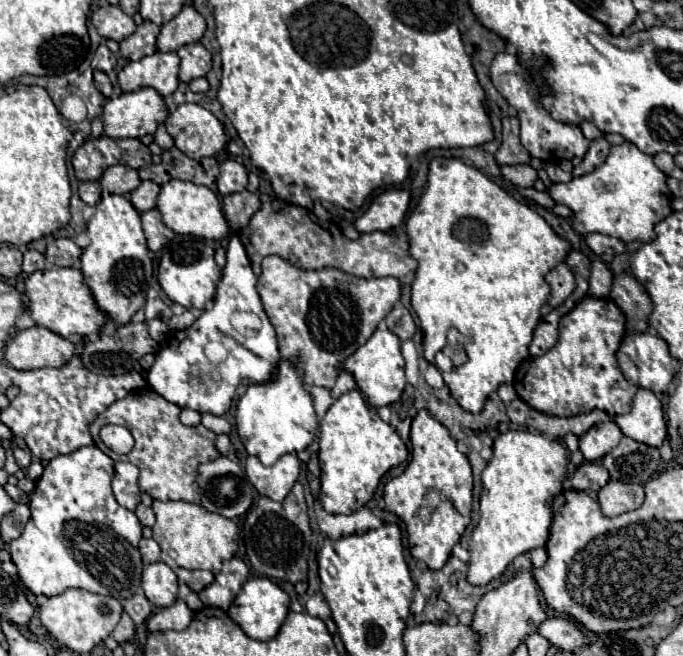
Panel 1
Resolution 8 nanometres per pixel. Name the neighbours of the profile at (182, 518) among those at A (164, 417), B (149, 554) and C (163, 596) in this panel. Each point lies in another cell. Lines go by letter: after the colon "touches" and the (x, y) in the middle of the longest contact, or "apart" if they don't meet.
A: touches (176, 500)
B: touches (159, 548)
C: touches (167, 564)

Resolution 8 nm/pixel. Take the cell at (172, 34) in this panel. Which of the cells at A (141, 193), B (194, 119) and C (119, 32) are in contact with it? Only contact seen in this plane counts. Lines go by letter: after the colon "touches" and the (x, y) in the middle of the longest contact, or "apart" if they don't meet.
A: apart
B: apart
C: apart

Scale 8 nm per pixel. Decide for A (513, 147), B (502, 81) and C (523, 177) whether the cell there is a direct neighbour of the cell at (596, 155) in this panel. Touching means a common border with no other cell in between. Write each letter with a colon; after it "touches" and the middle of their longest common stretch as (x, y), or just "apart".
A: apart
B: touches (587, 150)
C: apart

